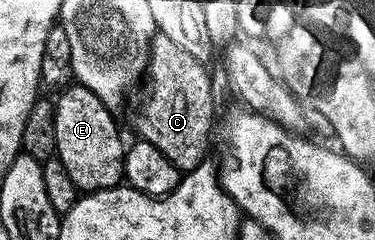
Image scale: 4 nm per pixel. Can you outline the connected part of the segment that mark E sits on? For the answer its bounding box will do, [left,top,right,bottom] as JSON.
[54,84,126,192]

